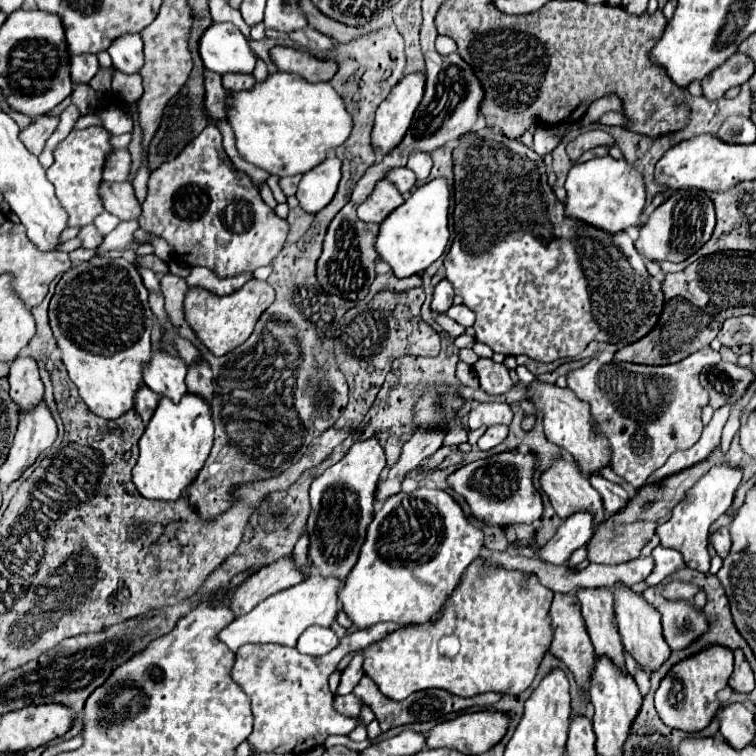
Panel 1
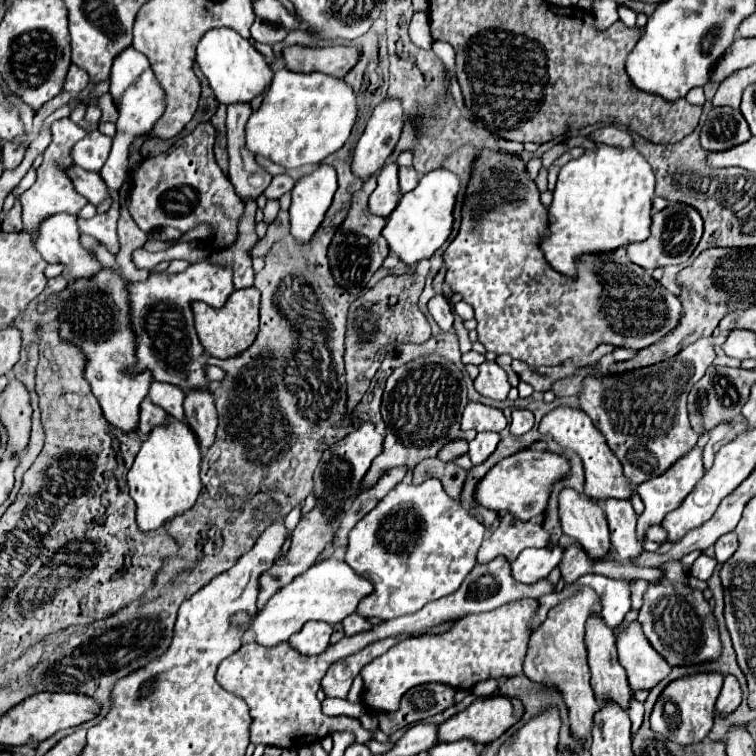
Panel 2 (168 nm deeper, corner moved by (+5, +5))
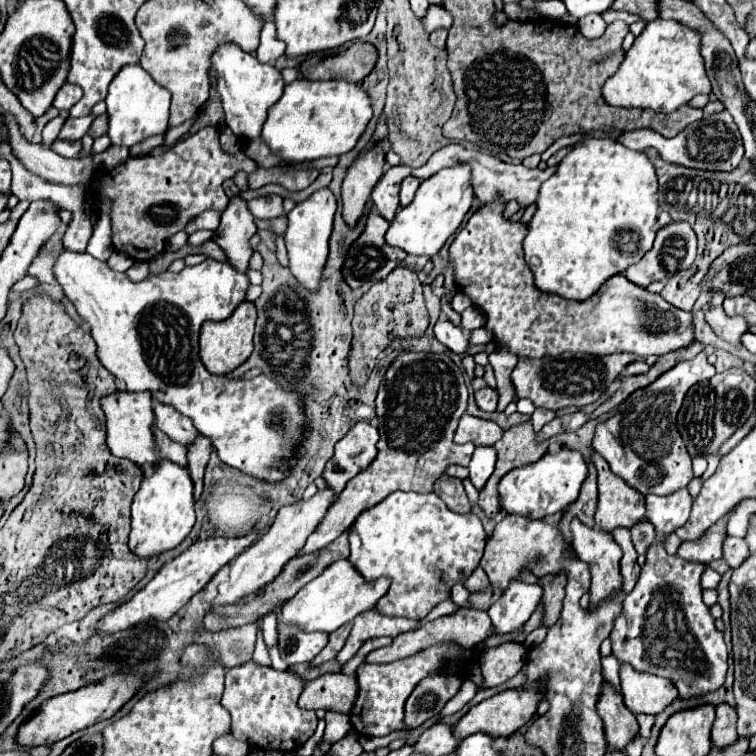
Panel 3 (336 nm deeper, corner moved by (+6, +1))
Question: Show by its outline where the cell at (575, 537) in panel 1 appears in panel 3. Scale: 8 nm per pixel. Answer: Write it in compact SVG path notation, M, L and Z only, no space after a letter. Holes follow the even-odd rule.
M512 579L502 599L498 599L498 603L494 603L494 607L488 609L496 633L508 633L526 623L534 613L542 593L544 589L540 583L530 585L520 579Z

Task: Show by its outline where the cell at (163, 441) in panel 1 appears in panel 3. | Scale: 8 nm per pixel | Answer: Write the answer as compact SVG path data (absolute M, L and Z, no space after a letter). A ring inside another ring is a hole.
M160 459L148 473L150 475L142 477L140 489L132 501L132 531L128 545L138 557L156 557L166 549L174 549L190 533L196 521L194 483L188 469L170 459Z

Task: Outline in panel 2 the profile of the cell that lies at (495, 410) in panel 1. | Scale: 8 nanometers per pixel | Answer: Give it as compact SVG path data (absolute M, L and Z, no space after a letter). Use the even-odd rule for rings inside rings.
M469 403L463 411L461 419L461 431L475 429L475 431L503 431L507 427L507 419L503 411L481 405L481 403Z

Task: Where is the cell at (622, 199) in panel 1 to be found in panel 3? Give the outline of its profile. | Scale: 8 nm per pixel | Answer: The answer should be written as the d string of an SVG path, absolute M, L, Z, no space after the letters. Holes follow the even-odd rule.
M586 139L580 145L574 145L574 149L562 159L558 171L542 183L540 187L540 195L536 199L538 203L538 211L534 213L530 225L528 225L528 237L524 239L524 259L528 263L528 267L534 273L536 279L536 287L540 287L542 291L548 293L556 293L564 299L588 299L590 295L594 295L596 289L600 289L600 283L604 283L604 279L608 279L608 275L616 275L616 273L624 273L628 265L638 263L646 251L652 249L654 243L654 235L656 235L656 217L658 217L658 179L654 173L654 165L648 161L648 157L642 151L632 151L628 147L624 147L618 141L612 139Z

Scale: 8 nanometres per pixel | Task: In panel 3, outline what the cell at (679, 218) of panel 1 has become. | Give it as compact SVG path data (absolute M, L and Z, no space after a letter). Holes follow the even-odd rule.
M672 221L668 223L666 227L658 229L656 233L656 241L654 241L654 247L636 263L636 265L630 265L626 269L626 277L636 283L636 285L644 285L648 287L652 281L660 281L664 277L670 277L678 271L684 271L688 269L696 259L696 233L694 229L690 227L690 223L684 223L684 221Z

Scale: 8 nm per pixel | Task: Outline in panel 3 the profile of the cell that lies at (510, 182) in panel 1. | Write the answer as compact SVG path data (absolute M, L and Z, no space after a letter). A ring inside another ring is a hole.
M496 199L496 201L490 201L486 205L482 205L466 223L466 227L458 233L458 237L452 241L450 245L450 263L454 267L454 279L456 283L460 285L462 293L466 293L470 297L470 301L484 313L486 317L486 331L492 333L492 341L488 345L492 345L494 349L506 349L518 357L528 357L528 359L538 359L538 357L558 357L562 353L588 353L588 355L612 355L612 353L634 353L638 357L648 357L648 355L664 355L668 351L676 351L680 347L686 347L694 341L694 331L692 331L692 315L688 311L682 311L682 309L676 309L674 305L670 305L668 301L664 301L658 293L650 293L648 289L636 285L636 283L630 283L624 275L612 275L610 279L606 279L606 283L602 283L602 287L588 299L584 301L572 301L572 299L564 299L560 295L554 295L554 293L544 293L540 291L536 285L534 285L534 275L532 271L528 269L528 263L524 261L524 249L522 249L522 241L524 237L528 235L528 225L522 223L522 221L512 221L512 219L506 219L504 217L504 209L506 209L506 203L502 199Z

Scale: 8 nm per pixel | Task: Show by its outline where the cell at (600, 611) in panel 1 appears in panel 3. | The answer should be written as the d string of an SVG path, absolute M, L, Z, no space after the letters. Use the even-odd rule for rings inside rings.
M604 681L596 709L604 721L608 745L624 749L626 743L638 733L638 721L634 713L624 705L622 693L614 685Z

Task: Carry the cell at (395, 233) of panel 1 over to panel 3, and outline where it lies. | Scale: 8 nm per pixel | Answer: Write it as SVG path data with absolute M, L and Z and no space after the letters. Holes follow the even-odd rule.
M468 165L448 167L424 179L414 195L414 201L402 207L386 233L386 243L404 249L408 255L436 255L440 247L454 235L472 205L472 183Z

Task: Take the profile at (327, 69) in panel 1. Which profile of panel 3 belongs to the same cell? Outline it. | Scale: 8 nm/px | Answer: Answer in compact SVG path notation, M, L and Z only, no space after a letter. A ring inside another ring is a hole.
M356 41L336 55L308 57L300 63L298 71L306 79L344 79L348 83L358 83L372 71L376 59L378 55L372 43Z

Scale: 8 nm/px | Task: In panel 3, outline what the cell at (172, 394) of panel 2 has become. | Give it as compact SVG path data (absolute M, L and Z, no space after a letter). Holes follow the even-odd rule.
M154 403L154 417L156 417L156 427L162 429L166 435L170 435L170 439L188 445L194 441L196 437L196 427L192 425L192 419L188 419L186 415L180 415L174 407L164 405L164 403Z

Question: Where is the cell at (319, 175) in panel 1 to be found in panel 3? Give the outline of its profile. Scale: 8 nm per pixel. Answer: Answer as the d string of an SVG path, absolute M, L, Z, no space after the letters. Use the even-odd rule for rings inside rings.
M328 187L314 191L306 201L296 203L296 207L288 213L288 229L284 233L284 243L288 249L290 271L308 289L318 287L320 271L324 269L326 255L328 255L328 239L330 239L330 231L332 231L334 213L336 213L336 199Z

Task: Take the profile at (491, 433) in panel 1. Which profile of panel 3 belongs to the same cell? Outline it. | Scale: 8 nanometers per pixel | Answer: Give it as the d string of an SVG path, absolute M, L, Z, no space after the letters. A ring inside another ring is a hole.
M476 447L472 459L470 459L470 479L474 483L476 489L482 489L484 483L488 481L488 477L494 471L494 463L496 463L496 449L494 447Z

